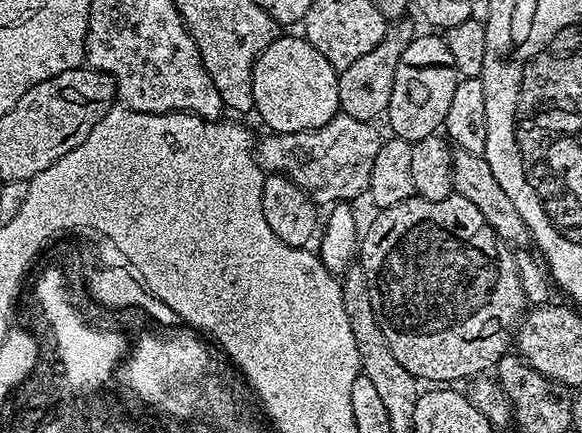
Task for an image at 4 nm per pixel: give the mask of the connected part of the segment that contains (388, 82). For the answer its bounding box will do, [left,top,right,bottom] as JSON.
[337,18,417,122]

